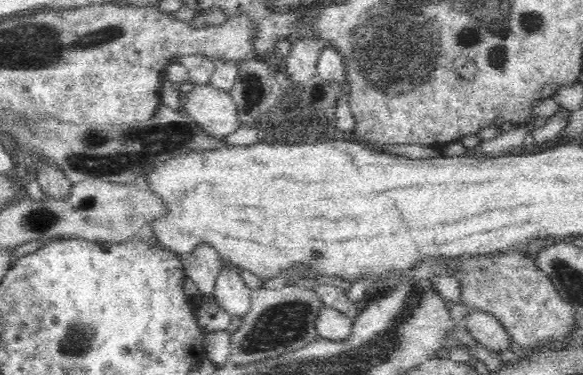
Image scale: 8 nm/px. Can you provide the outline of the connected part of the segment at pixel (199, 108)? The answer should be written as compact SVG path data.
M211 85L187 87L183 93L185 112L209 136L221 140L240 128L237 104L230 92Z

